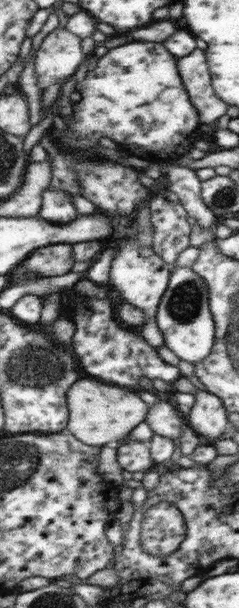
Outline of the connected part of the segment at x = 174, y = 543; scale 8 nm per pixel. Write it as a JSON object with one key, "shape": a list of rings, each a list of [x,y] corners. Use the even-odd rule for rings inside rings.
{"shape":[[[159,502],[144,511],[141,527],[143,551],[165,556],[177,549],[185,537],[182,513],[169,503]]]}

